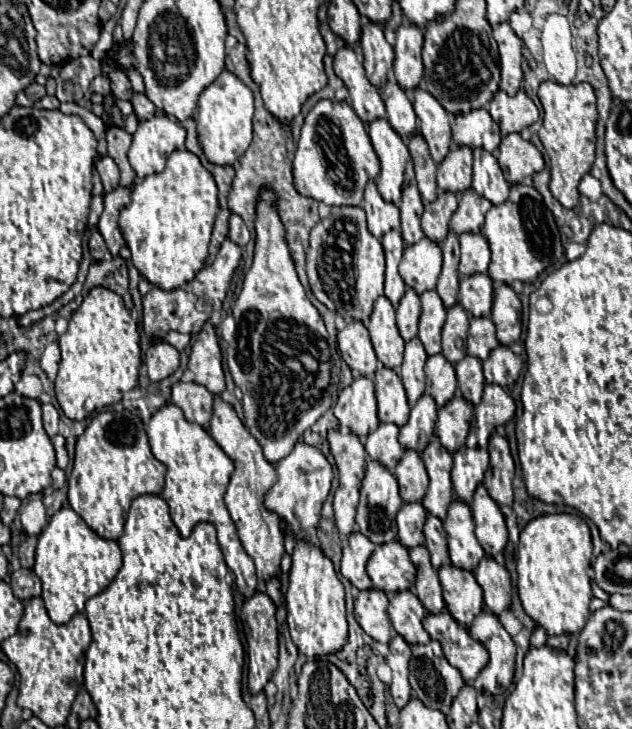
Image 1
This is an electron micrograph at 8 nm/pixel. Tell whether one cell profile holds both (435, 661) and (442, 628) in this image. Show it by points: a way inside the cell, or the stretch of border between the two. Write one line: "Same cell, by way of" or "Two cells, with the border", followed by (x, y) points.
Two cells, with the border (431, 640), (438, 641), (442, 646), (444, 657), (446, 657), (452, 667), (460, 671), (465, 684)

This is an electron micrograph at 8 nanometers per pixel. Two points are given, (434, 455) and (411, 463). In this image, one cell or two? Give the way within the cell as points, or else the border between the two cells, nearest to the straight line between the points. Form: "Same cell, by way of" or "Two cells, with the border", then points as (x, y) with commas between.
Two cells, with the border (421, 456), (429, 477), (429, 487), (426, 491), (426, 494), (424, 495), (424, 498), (422, 499), (422, 502)

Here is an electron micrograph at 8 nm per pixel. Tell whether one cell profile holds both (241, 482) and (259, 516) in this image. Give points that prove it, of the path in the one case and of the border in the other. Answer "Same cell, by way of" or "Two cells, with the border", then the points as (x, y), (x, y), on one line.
Same cell, by way of (250, 499)

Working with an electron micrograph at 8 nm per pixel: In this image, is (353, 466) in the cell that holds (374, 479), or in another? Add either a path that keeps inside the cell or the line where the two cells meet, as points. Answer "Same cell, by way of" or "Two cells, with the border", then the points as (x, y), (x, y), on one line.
Two cells, with the border (357, 530), (355, 518), (357, 515), (357, 508), (361, 493), (360, 489), (365, 475), (367, 460), (369, 458)

